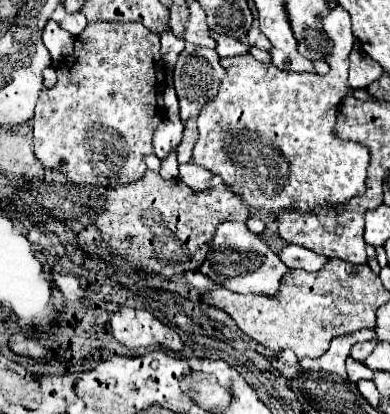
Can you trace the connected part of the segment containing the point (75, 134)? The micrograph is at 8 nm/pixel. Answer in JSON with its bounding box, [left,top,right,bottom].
[32,22,164,186]

